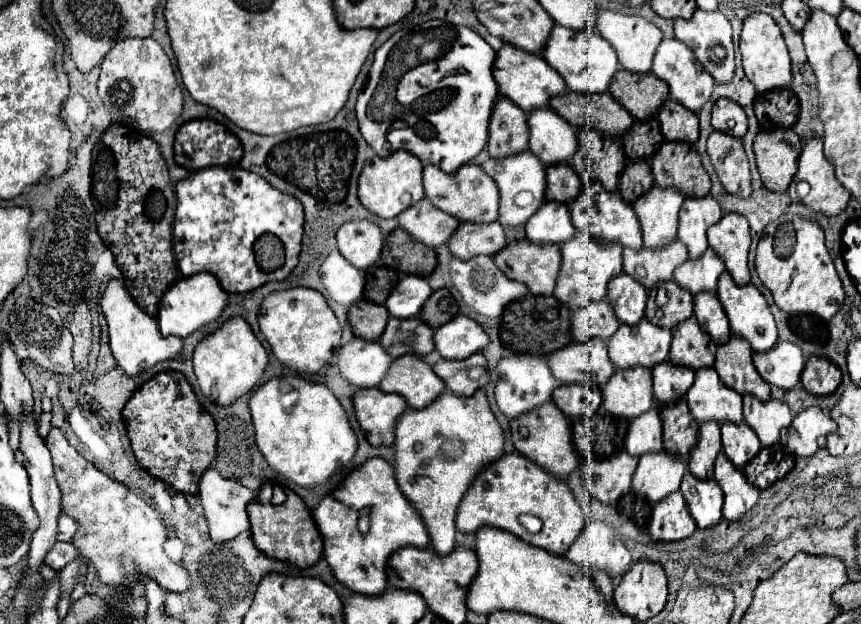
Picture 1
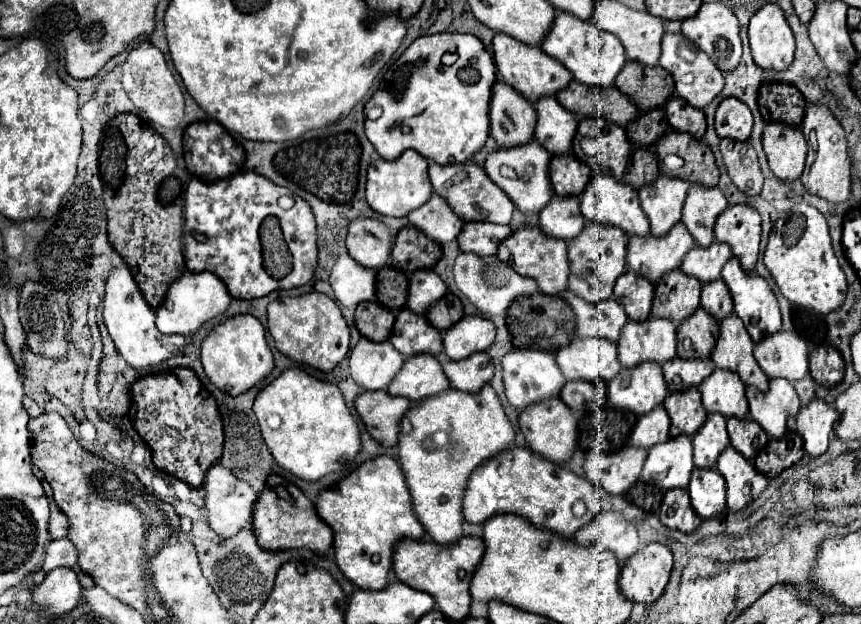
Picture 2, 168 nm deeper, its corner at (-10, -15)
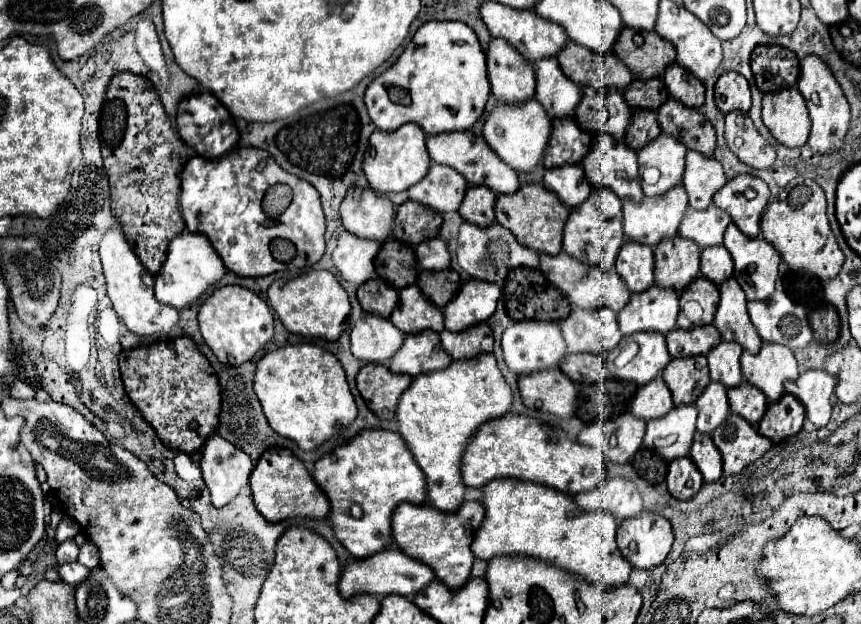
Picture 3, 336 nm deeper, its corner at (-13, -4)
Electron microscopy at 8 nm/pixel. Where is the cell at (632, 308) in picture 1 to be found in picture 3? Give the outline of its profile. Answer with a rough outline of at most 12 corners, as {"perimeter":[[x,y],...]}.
{"perimeter":[[626,241],[616,271],[630,291],[654,283],[648,245]]}

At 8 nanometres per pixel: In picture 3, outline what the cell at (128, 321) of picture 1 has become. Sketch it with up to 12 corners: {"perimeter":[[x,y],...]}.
{"perimeter":[[120,225],[104,233],[100,259],[114,311],[138,337],[178,325],[154,297],[154,275]]}

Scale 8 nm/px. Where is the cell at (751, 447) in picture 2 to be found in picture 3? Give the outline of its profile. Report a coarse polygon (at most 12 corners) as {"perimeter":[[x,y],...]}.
{"perimeter":[[748,383],[728,389],[732,413],[752,425],[766,409],[764,393]]}

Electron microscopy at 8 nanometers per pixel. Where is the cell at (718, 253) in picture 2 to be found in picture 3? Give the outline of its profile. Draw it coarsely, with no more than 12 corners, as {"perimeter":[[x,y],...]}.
{"perimeter":[[688,207],[678,233],[700,247],[720,245],[730,215]]}

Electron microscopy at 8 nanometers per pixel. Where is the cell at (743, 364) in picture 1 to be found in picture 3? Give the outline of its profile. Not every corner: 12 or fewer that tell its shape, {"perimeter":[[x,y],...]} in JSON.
{"perimeter":[[740,283],[718,285],[714,325],[724,341],[758,353],[756,333]]}

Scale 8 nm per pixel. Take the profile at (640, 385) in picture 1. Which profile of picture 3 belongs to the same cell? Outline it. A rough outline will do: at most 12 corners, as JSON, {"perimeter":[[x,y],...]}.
{"perimeter":[[634,333],[638,355],[612,373],[624,381],[646,385],[672,359],[666,337]]}

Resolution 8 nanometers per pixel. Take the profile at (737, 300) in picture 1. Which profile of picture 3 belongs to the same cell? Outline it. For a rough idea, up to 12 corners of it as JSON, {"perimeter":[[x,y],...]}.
{"perimeter":[[730,223],[724,247],[748,299],[770,297],[782,263],[762,237]]}

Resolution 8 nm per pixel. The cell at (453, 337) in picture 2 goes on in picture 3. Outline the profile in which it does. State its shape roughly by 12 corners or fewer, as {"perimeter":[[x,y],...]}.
{"perimeter":[[470,279],[442,309],[446,329],[486,321],[500,299],[496,283]]}

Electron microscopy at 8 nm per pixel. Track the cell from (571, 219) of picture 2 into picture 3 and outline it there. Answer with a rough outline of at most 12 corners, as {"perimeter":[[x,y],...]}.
{"perimeter":[[580,165],[546,169],[544,185],[568,207],[594,189]]}

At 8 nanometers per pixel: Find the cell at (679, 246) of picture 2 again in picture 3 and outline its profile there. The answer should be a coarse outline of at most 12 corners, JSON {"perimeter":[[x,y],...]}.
{"perimeter":[[676,185],[626,199],[624,235],[654,247],[678,235],[688,195]]}

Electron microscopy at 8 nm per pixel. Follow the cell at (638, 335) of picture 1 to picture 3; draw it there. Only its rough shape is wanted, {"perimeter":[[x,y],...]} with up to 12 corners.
{"perimeter":[[674,289],[632,293],[618,313],[624,335],[670,333],[680,305]]}

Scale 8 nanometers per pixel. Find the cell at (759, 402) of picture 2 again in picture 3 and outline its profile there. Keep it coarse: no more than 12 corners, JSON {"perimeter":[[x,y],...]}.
{"perimeter":[[762,341],[754,355],[742,351],[744,379],[768,401],[784,381],[800,375],[786,345]]}

